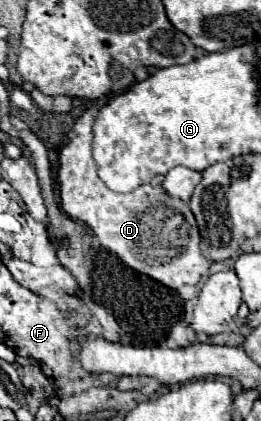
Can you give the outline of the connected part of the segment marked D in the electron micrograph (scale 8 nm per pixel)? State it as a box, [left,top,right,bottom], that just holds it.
[59,109,209,289]

